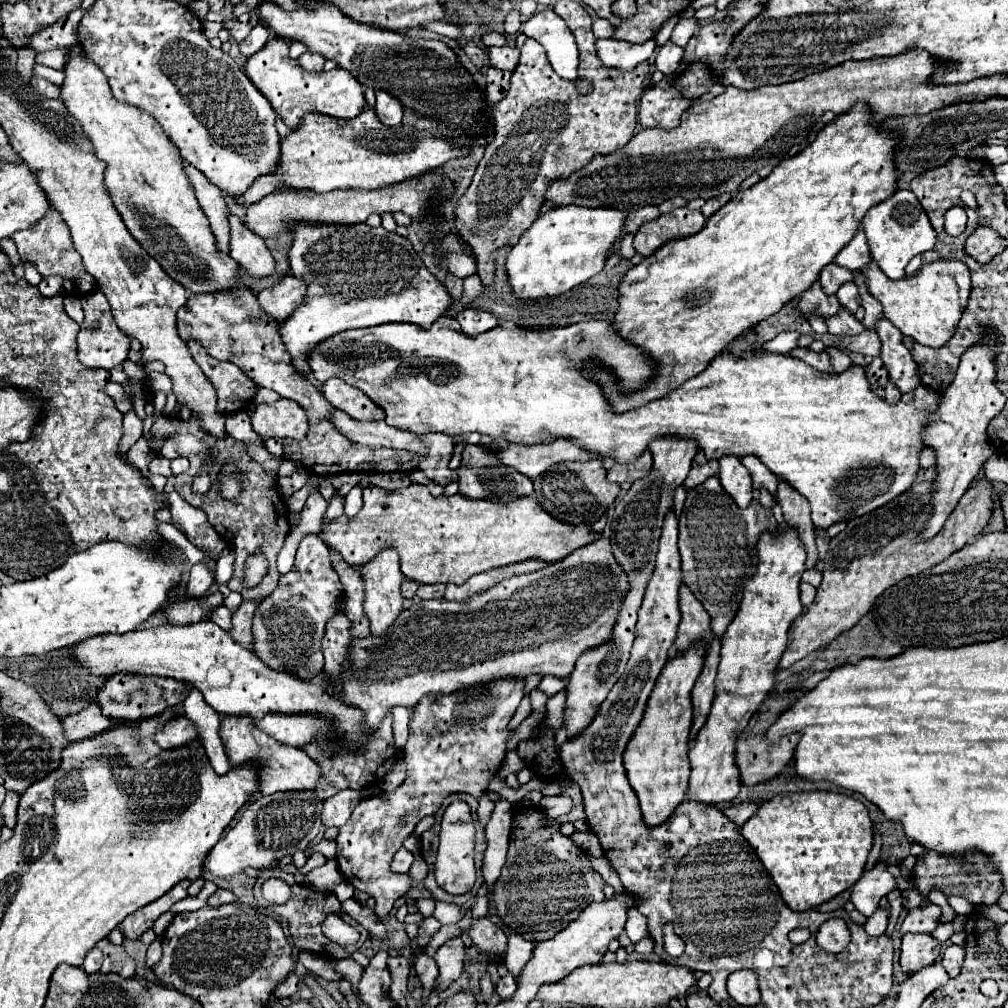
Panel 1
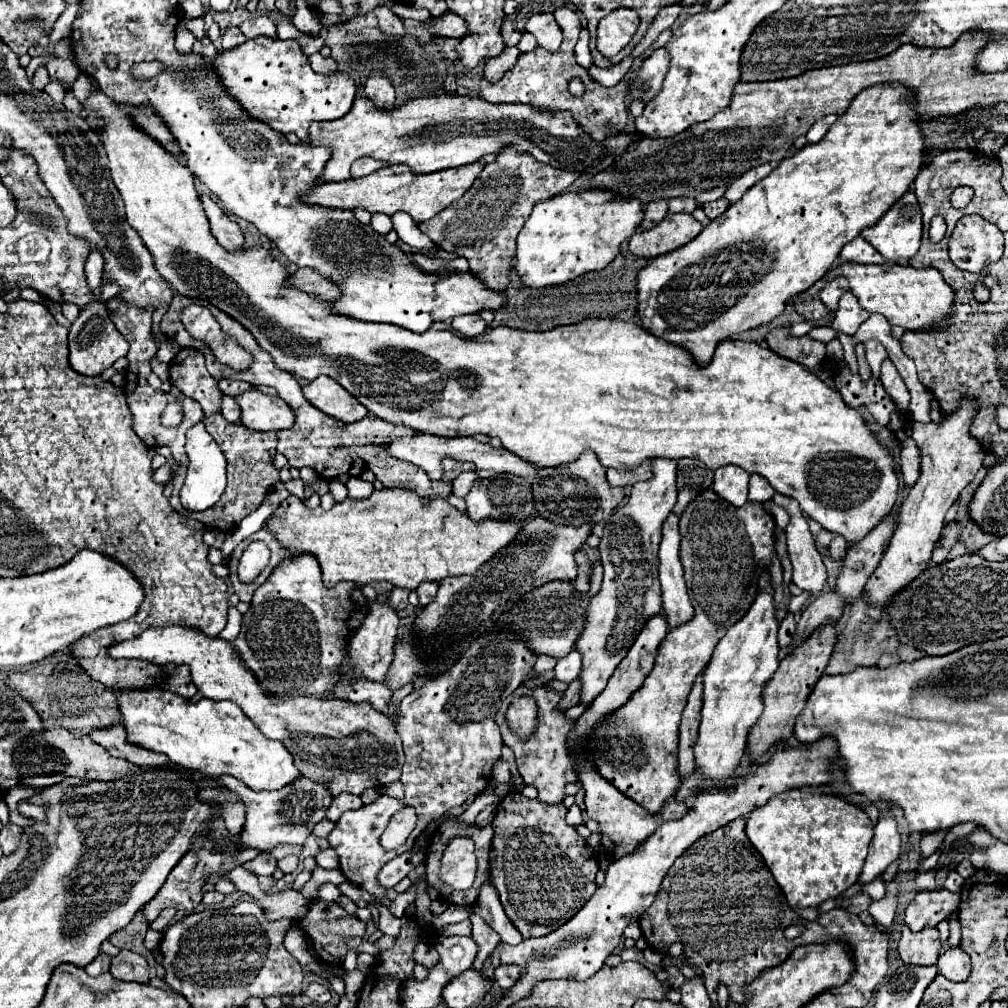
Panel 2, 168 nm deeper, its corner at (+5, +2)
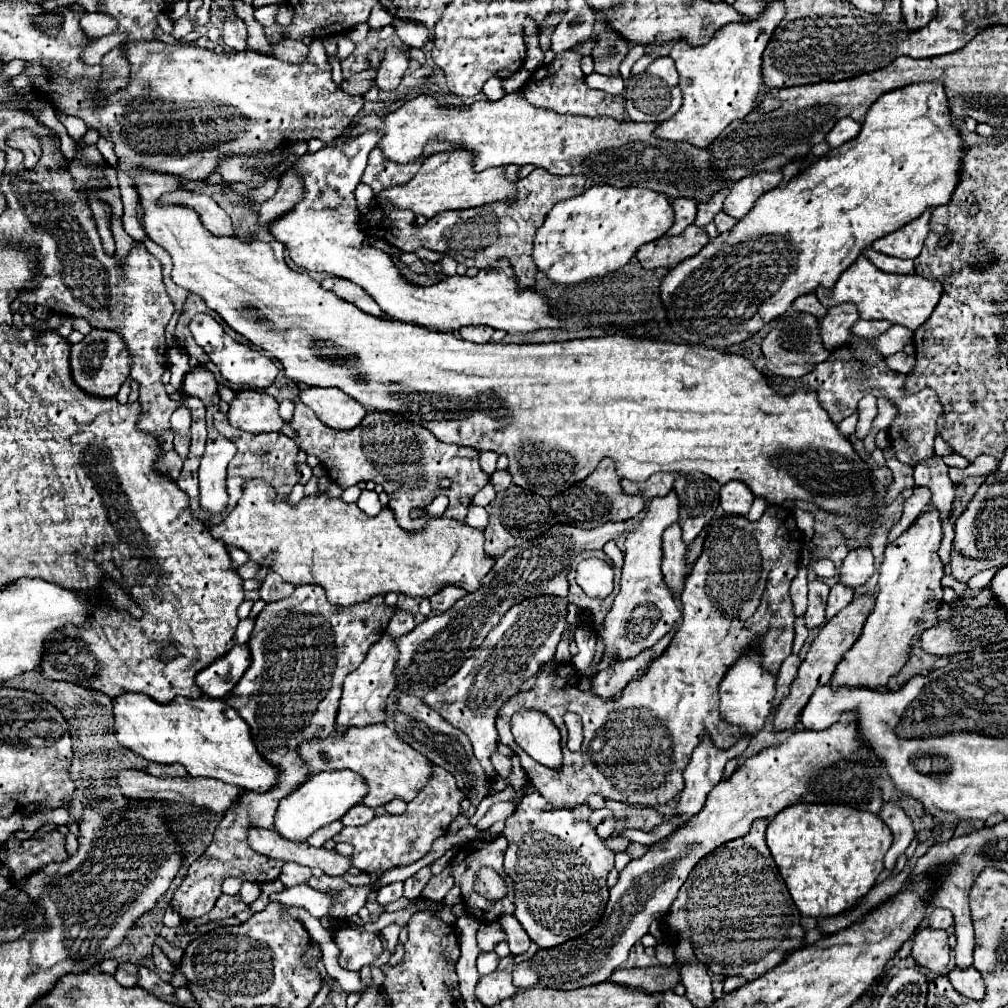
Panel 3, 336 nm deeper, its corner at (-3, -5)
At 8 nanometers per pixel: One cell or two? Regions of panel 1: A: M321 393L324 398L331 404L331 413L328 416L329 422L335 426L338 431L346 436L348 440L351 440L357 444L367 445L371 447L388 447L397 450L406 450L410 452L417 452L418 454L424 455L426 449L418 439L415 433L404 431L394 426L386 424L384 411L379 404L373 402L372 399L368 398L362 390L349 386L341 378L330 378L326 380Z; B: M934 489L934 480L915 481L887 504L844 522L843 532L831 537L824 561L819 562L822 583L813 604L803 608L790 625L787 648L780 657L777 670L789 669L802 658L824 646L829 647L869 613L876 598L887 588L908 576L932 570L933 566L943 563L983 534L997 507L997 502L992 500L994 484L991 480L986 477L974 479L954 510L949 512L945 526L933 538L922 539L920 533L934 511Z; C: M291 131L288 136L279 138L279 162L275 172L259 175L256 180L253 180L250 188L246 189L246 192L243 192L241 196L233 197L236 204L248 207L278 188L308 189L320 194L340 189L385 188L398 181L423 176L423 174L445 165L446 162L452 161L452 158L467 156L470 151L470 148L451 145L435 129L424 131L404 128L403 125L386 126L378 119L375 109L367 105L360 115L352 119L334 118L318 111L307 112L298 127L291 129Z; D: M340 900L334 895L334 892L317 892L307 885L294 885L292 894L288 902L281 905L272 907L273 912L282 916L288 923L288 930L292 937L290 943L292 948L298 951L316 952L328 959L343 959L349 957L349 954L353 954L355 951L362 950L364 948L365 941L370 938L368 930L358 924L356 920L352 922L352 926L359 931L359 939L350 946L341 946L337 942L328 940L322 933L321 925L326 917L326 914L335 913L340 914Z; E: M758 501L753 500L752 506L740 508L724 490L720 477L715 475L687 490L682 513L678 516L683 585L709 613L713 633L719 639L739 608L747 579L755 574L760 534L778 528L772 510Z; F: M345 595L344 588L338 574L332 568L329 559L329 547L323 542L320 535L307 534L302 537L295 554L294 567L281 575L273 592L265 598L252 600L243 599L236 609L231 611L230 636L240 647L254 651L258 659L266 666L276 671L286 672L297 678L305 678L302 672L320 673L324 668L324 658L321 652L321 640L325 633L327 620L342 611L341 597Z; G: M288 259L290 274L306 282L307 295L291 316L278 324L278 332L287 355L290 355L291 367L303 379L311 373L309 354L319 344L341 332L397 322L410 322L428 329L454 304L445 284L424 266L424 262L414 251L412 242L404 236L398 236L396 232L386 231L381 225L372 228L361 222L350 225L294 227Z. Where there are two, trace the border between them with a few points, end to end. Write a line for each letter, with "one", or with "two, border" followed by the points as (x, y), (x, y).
A: two, border (332, 408), (338, 407), (356, 419), (384, 421)
B: one
C: one
D: one
E: one
F: two, border (263, 598), (257, 606), (252, 620), (253, 650)
G: one

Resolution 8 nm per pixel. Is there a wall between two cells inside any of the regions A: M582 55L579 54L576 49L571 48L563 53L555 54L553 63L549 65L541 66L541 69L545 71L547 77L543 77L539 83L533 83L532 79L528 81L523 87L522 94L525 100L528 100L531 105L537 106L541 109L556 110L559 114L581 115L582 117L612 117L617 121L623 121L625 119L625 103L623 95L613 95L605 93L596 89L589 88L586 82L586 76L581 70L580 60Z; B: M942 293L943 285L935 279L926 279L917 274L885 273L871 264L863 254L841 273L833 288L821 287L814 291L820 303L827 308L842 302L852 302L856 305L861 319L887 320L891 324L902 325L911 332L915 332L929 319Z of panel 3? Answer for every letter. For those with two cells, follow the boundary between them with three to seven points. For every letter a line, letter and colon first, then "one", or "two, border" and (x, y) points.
A: one
B: one

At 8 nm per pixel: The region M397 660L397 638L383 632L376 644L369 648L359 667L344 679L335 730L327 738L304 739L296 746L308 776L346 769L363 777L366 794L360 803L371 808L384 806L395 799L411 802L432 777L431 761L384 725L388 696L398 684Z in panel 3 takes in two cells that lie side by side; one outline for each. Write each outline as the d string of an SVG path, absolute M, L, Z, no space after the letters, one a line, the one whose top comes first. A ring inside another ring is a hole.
M383 632L376 644L372 645L363 662L345 677L336 717L336 727L363 727L385 722L385 706L389 694L397 688L396 665L398 660L397 638Z
M384 722L363 727L350 726L343 730L335 727L327 738L302 740L296 750L304 767L307 767L308 776L343 769L358 773L366 785L366 794L360 803L371 808L384 806L395 799L411 802L432 777L431 761L413 750Z

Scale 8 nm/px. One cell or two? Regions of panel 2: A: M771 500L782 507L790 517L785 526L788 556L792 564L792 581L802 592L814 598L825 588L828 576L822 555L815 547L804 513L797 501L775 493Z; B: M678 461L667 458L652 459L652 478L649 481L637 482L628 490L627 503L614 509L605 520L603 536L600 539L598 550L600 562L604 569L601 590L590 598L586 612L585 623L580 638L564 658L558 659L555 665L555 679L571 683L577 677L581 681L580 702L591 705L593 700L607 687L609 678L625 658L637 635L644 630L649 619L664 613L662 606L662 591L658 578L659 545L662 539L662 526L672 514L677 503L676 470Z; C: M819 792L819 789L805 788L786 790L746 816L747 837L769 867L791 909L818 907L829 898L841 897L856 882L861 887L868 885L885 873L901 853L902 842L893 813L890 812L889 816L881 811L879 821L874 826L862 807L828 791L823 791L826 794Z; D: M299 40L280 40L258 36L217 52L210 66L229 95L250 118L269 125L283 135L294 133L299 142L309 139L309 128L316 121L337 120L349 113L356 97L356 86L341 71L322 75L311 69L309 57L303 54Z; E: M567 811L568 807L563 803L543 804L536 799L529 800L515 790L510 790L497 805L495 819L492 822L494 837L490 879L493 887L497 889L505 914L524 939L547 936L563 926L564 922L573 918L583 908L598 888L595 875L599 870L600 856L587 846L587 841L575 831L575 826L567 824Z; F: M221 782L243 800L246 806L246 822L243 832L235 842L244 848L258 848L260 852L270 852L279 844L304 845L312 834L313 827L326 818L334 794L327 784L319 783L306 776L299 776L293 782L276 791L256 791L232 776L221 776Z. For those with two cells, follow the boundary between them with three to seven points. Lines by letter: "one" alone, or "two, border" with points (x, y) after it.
A: one
B: two, border (576, 644), (581, 657), (581, 667), (578, 676)
C: two, border (874, 826), (867, 854), (858, 881)
D: one
E: one
F: one

